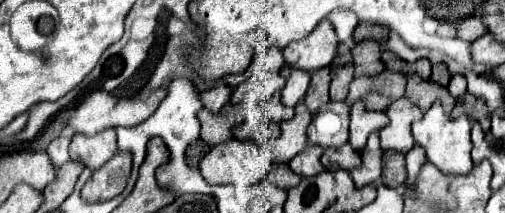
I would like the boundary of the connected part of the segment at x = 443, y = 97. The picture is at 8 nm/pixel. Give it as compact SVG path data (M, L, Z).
M412 74L408 76L408 84L406 84L406 96L416 102L416 106L420 106L422 112L426 112L434 100L440 100L442 106L444 106L444 112L450 114L456 100L450 96L448 98L448 90L446 88L440 88L436 86L434 82L430 80L422 80L418 74Z

